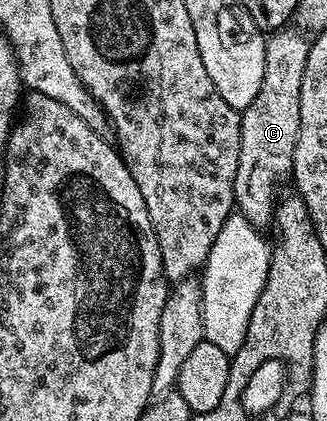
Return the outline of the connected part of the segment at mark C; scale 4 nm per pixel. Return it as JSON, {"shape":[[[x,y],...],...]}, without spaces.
{"shape":[[[295,28],[274,31],[267,38],[261,92],[257,92],[249,108],[241,111],[241,152],[233,184],[235,206],[238,213],[260,228],[274,219],[279,185],[286,178],[288,181],[293,171],[297,136],[301,128],[301,76],[305,76],[308,49],[306,33]]]}

